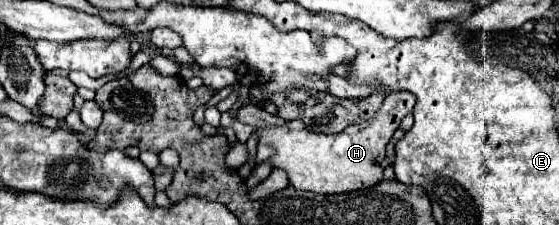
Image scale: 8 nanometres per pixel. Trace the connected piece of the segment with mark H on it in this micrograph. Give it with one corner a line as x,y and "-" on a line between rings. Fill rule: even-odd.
393,91
385,95
381,109
373,117
363,123
351,125
337,135
311,133
301,121
285,121
283,125
255,129
255,135
257,143
267,145
275,151
275,155
267,159
271,169
283,169
295,189
321,195
357,191
361,187
371,187
383,179
383,167
379,165
379,159
385,157
385,145
397,131
401,119
413,111
413,105
413,93

